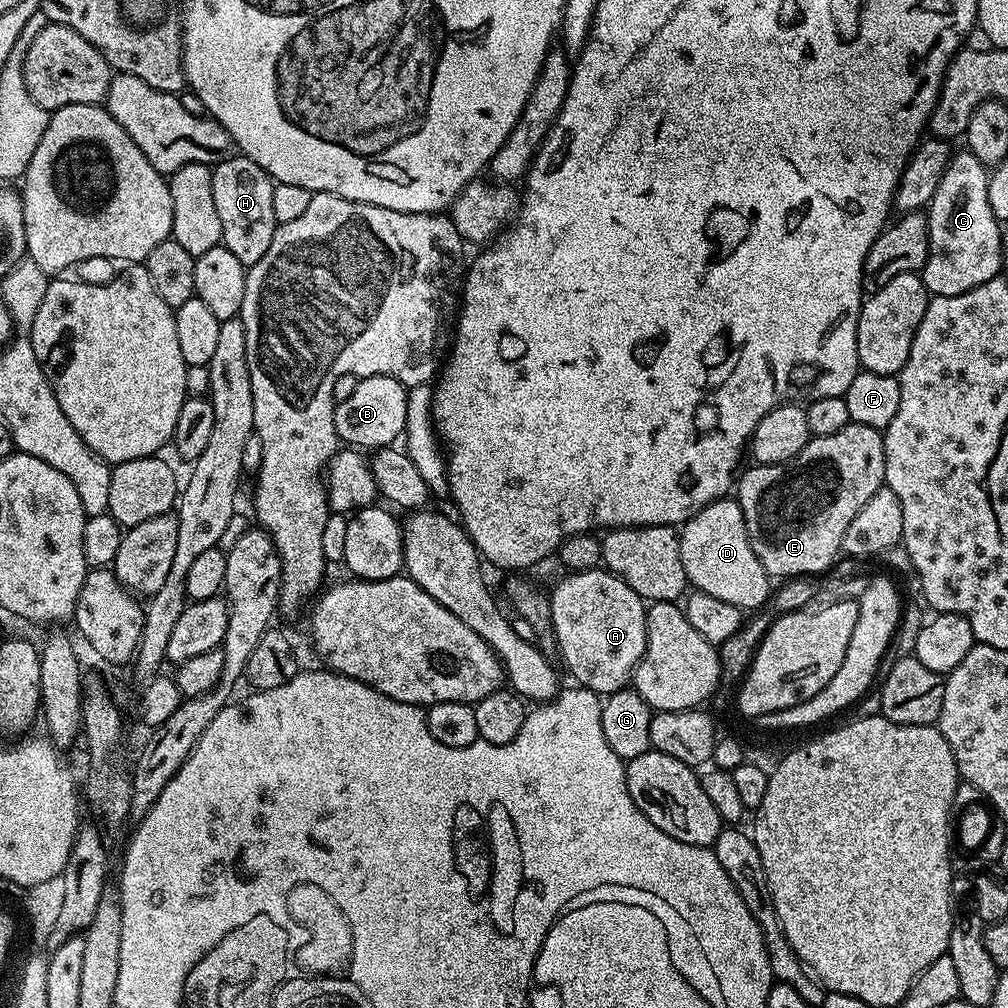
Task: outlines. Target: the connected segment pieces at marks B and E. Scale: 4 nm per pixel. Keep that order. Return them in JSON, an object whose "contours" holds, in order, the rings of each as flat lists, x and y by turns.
{"contours":[[[389,376,359,377,350,398,341,400,336,405,337,437,356,450,377,450,395,445,396,439,405,435,410,424,408,396,409,389]],[[848,423,845,428,838,430,838,434,826,434,825,436,814,436,808,441,808,445,794,458,790,458,781,464,756,464,748,473,739,477,734,488,735,499,740,502,740,509,746,518,746,534,750,538,750,546,754,546,754,554,758,554,758,562,767,570,769,577,795,578,805,574,816,574,812,572,824,572,836,560,836,555,841,555,842,538,846,534,846,526,854,522,854,514,874,498,874,494,879,488,885,487,884,467,886,466,886,454,884,453,884,438,879,428,862,426,861,424]]]}

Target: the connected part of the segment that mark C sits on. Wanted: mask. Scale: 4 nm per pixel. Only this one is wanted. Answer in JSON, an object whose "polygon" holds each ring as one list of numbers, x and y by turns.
{"polygon":[[967,150,957,151,953,155,952,161,946,166,946,174,942,174,942,178,938,182,938,186,934,190,934,198,929,202,926,215,928,218,928,237,930,238,930,250,928,257,922,269,922,279,925,288,928,289,932,296,957,296,958,294,966,294,966,290,974,290,974,286,982,286,982,282,990,282,990,278,1001,275,1006,254,1002,250,1002,238,1005,233,1002,231,1001,221,994,218,994,210,990,210,990,198,986,195,986,186,988,185,989,169,978,158,974,158,974,154]]}

